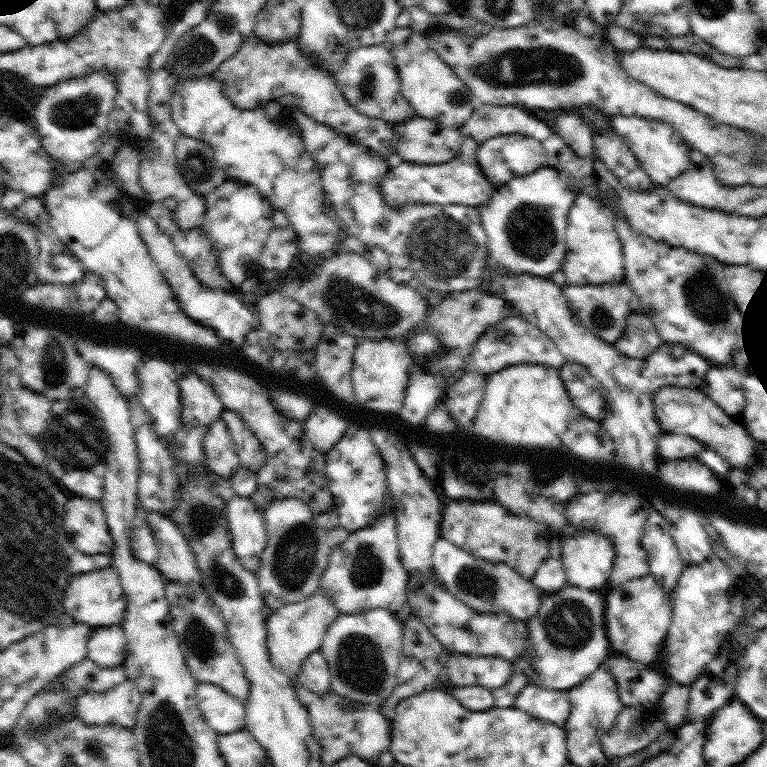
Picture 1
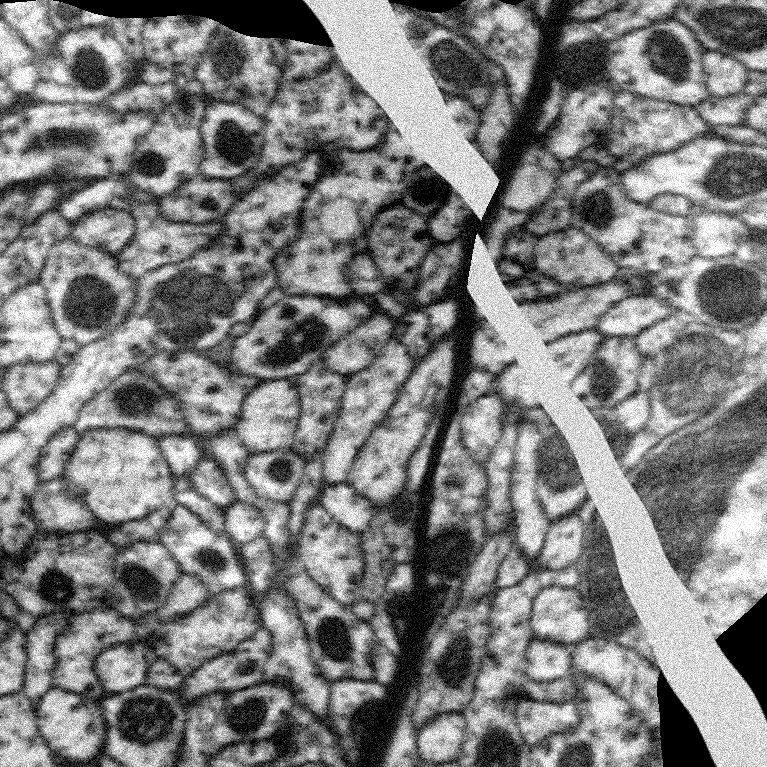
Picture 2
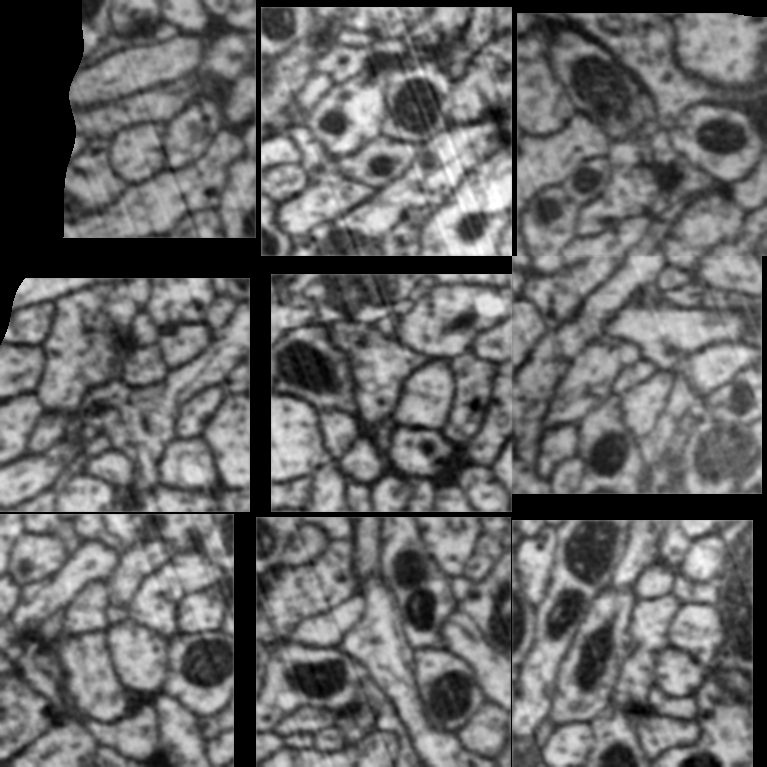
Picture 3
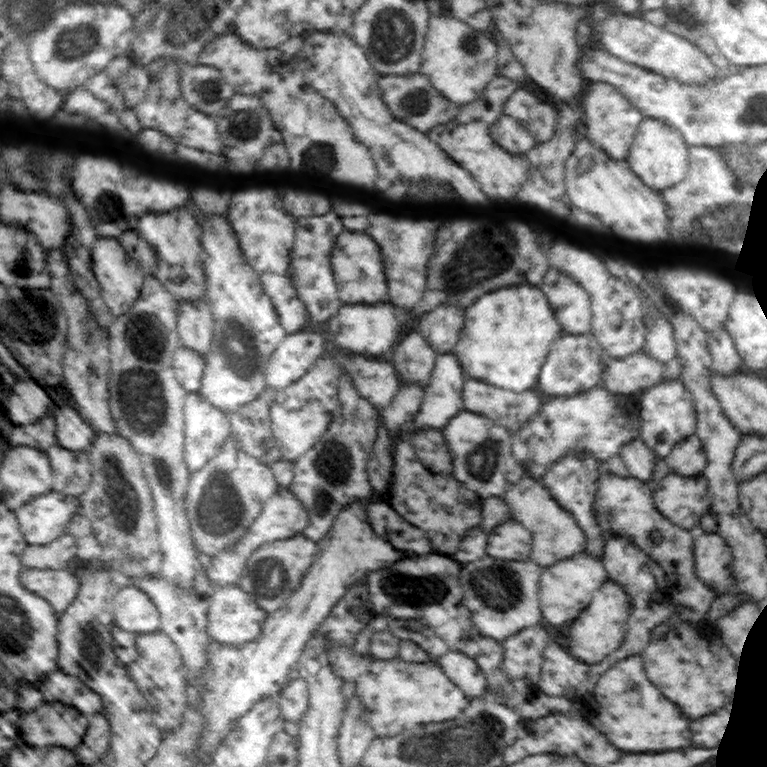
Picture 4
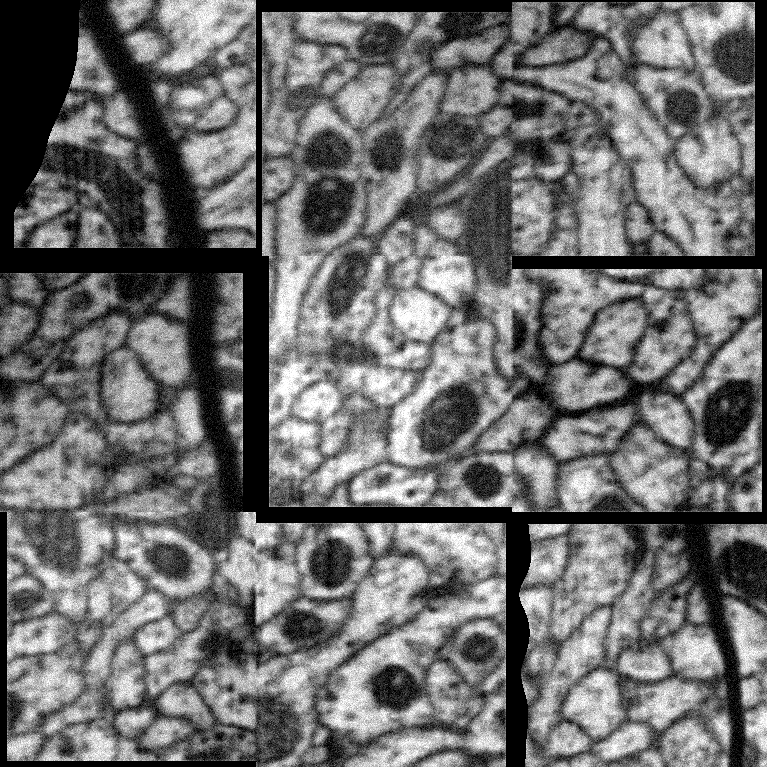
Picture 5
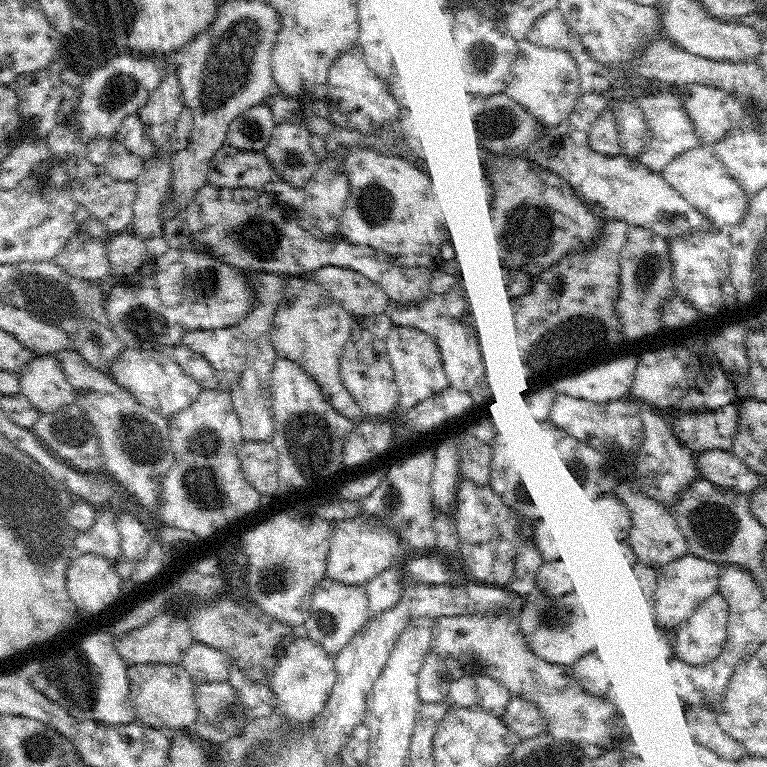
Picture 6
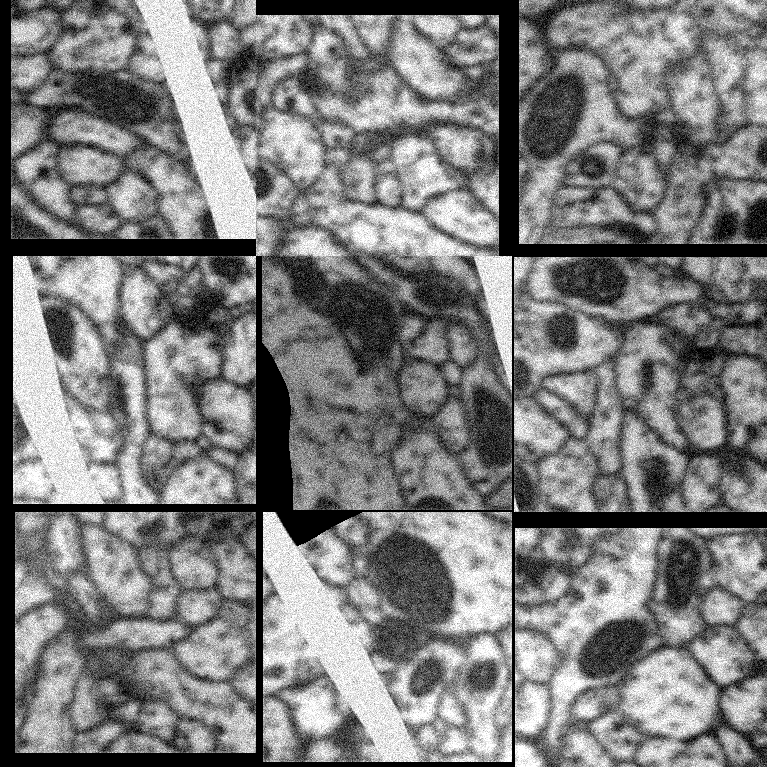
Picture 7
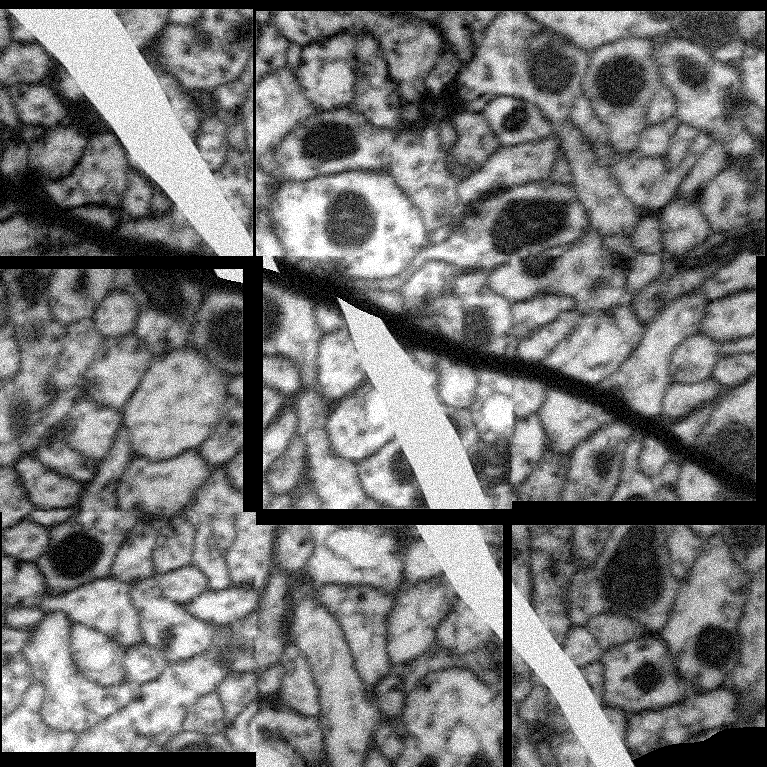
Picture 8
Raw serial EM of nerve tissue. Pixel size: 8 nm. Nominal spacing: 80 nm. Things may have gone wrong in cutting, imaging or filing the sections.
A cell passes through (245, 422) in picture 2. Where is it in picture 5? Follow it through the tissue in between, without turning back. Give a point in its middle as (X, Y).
(617, 326)

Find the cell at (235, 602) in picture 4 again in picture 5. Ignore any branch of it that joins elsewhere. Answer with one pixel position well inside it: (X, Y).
(708, 152)

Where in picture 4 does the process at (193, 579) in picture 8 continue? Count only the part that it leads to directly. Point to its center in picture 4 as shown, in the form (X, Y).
(511, 540)

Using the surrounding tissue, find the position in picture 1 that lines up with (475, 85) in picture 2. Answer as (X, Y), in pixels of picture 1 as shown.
(173, 83)

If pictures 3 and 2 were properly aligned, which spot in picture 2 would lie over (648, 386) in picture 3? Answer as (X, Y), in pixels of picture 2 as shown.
(485, 402)

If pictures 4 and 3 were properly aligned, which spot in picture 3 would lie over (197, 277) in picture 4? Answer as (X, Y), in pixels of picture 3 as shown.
(568, 394)

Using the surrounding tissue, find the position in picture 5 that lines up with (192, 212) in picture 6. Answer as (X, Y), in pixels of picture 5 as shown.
(82, 682)

